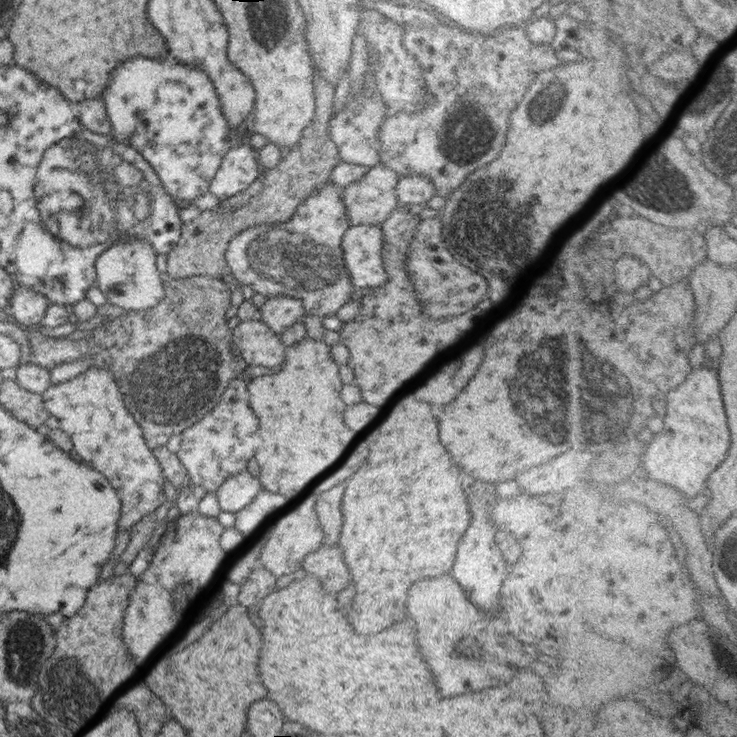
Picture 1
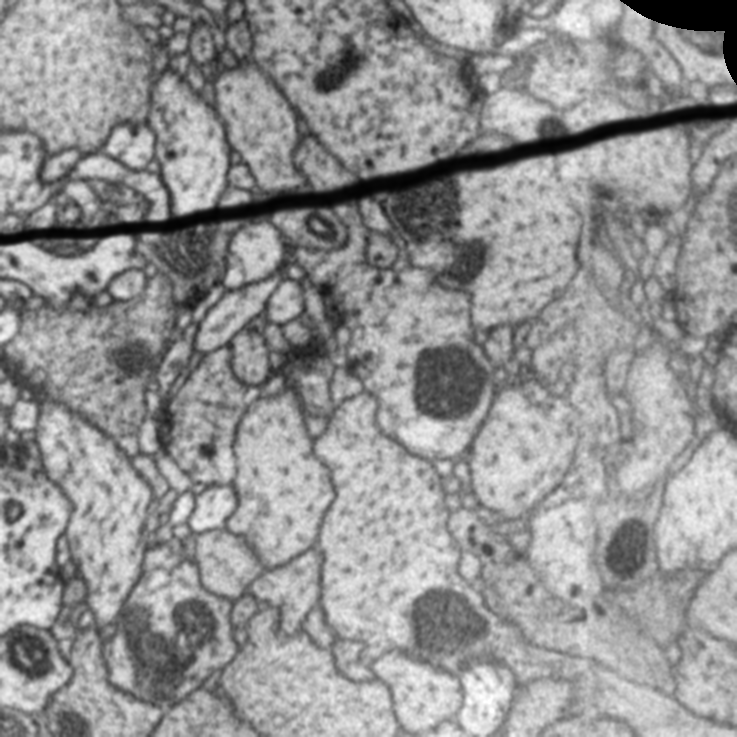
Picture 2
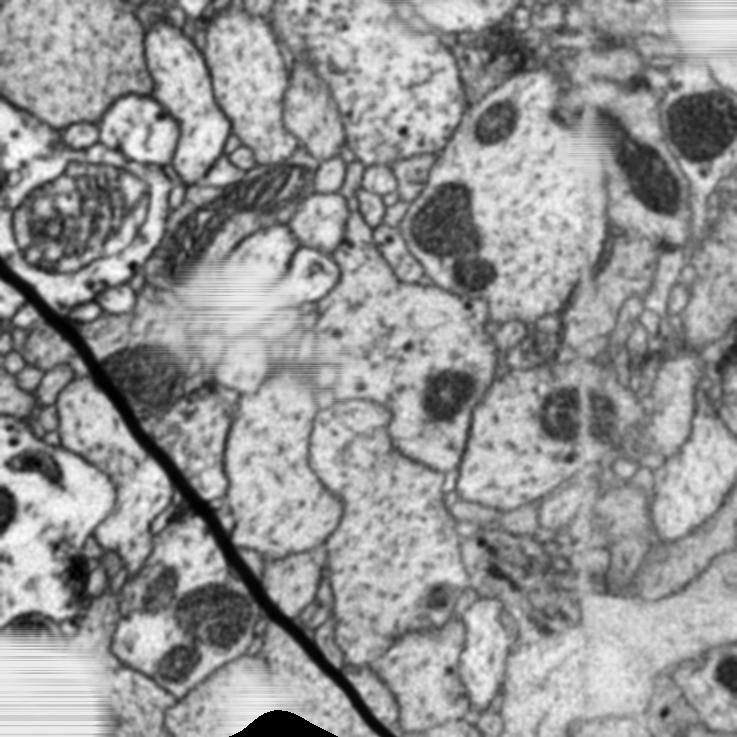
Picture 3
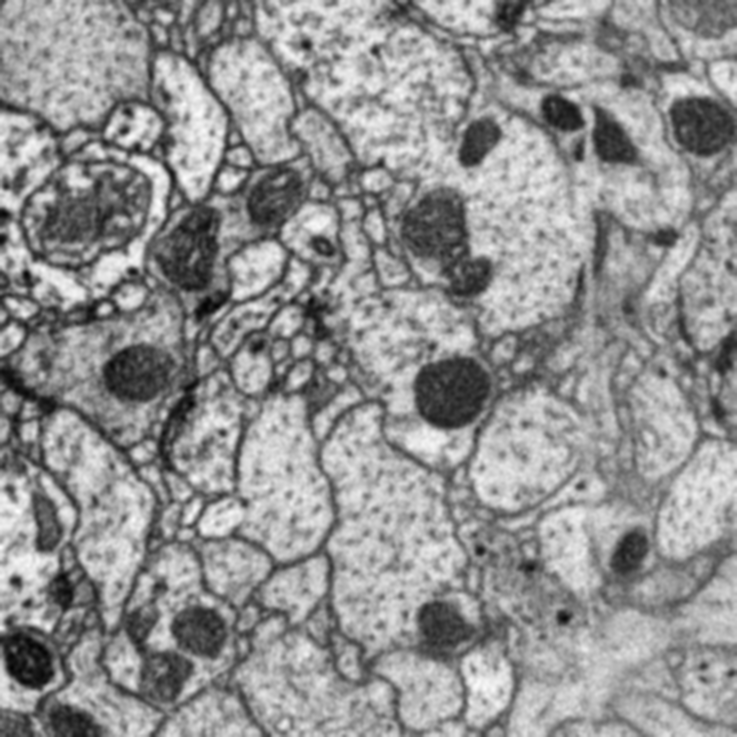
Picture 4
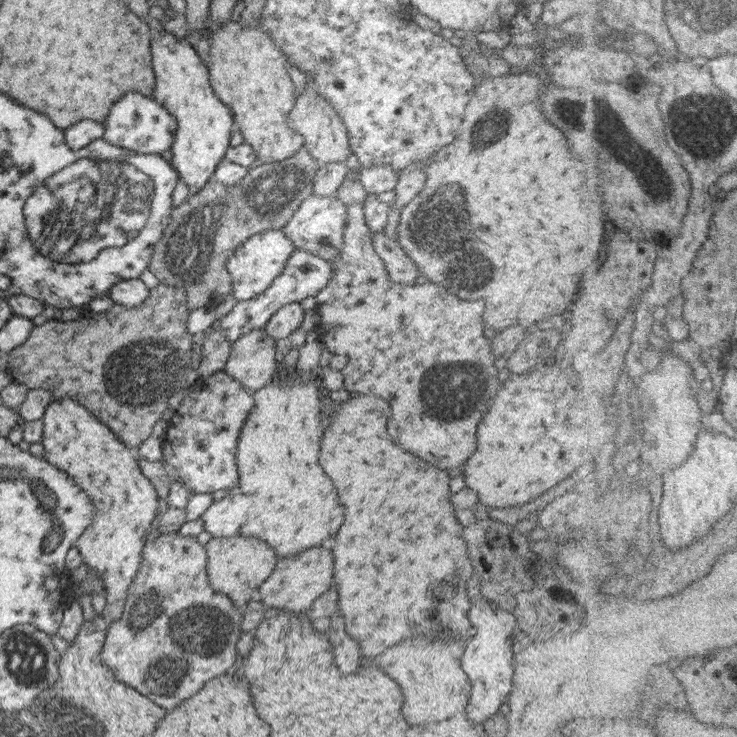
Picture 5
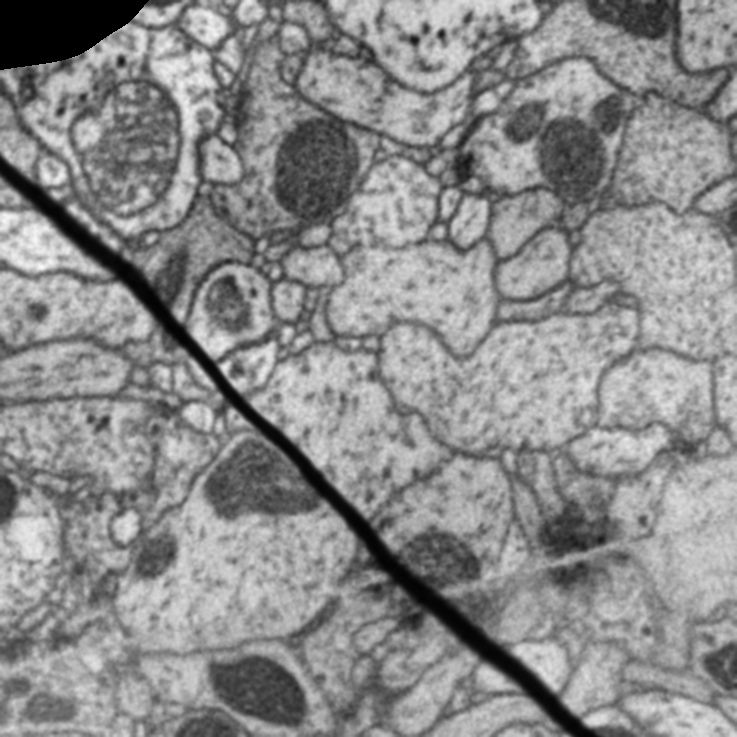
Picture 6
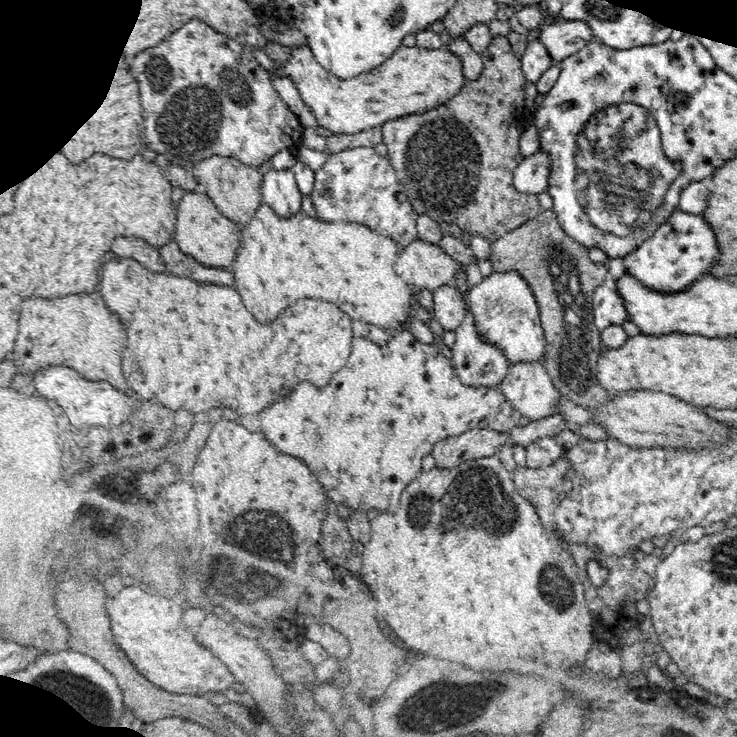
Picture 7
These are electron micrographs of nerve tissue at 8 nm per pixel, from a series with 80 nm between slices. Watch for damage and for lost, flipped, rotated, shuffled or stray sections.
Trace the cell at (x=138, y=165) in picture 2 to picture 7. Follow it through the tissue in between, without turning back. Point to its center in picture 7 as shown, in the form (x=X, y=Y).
(x=685, y=246)

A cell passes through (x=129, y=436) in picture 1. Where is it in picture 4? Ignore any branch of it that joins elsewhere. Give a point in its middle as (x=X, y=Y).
(x=117, y=509)

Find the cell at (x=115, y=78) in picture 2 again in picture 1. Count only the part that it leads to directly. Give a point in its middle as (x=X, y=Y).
(x=77, y=21)

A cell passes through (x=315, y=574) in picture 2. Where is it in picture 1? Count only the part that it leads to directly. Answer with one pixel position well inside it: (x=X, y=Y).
(x=297, y=533)

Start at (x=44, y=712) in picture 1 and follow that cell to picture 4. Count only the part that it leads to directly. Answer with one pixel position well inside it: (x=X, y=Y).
(x=94, y=725)

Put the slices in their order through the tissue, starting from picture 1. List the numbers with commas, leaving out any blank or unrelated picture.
1, 6, 7, 3, 5, 4, 2

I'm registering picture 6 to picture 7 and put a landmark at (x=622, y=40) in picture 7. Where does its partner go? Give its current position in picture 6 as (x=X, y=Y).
(x=155, y=15)

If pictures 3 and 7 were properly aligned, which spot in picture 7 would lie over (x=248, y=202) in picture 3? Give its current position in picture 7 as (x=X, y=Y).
(x=569, y=321)

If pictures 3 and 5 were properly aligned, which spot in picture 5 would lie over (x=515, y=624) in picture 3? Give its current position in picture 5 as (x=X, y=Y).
(x=521, y=618)

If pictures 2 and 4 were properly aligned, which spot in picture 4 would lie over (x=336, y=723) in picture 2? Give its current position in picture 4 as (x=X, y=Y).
(x=337, y=729)

